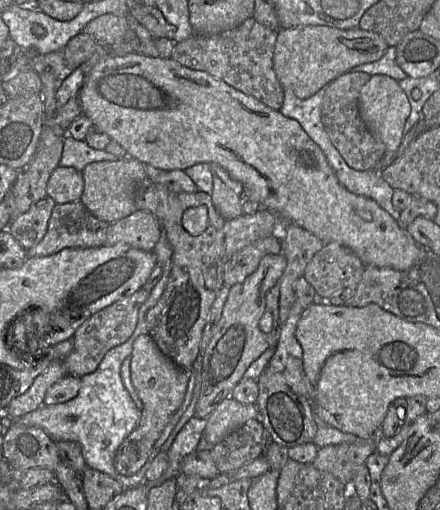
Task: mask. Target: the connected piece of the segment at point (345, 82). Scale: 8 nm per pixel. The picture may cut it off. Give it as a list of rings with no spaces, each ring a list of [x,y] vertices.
[[[346,72],[330,82],[321,104],[321,121],[328,136],[347,165],[354,170],[375,169],[386,152],[385,145],[376,140],[365,127],[359,113],[359,96],[370,75],[364,72]]]

